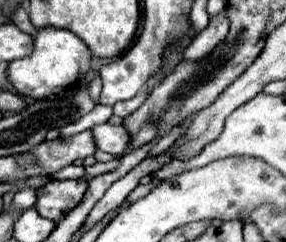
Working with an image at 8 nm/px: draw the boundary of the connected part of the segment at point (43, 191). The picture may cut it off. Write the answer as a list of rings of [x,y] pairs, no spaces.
[[[55,180],[37,188],[35,208],[43,218],[59,222],[67,212],[71,212],[83,198],[87,190],[85,180]]]

